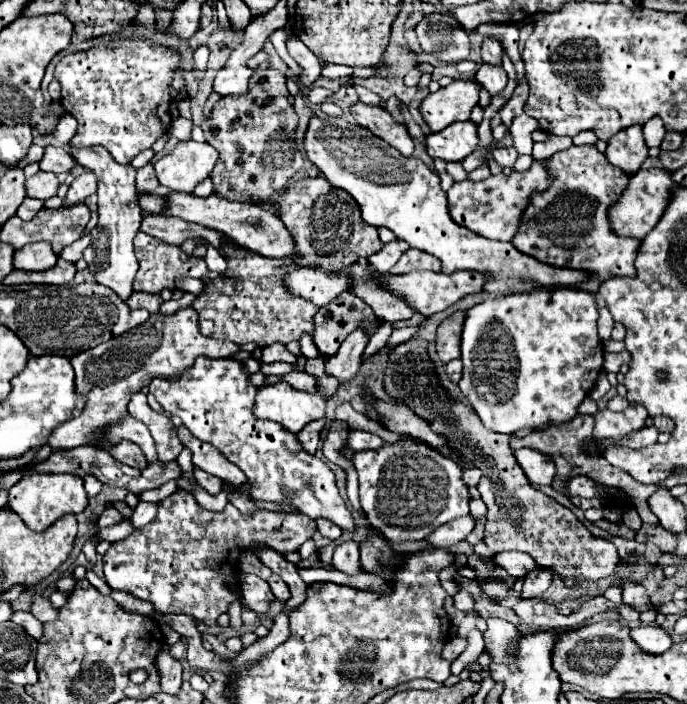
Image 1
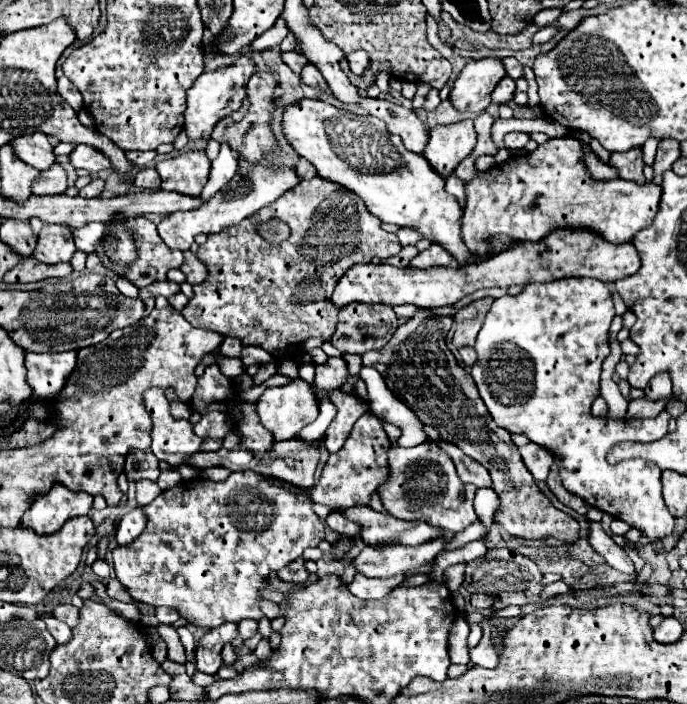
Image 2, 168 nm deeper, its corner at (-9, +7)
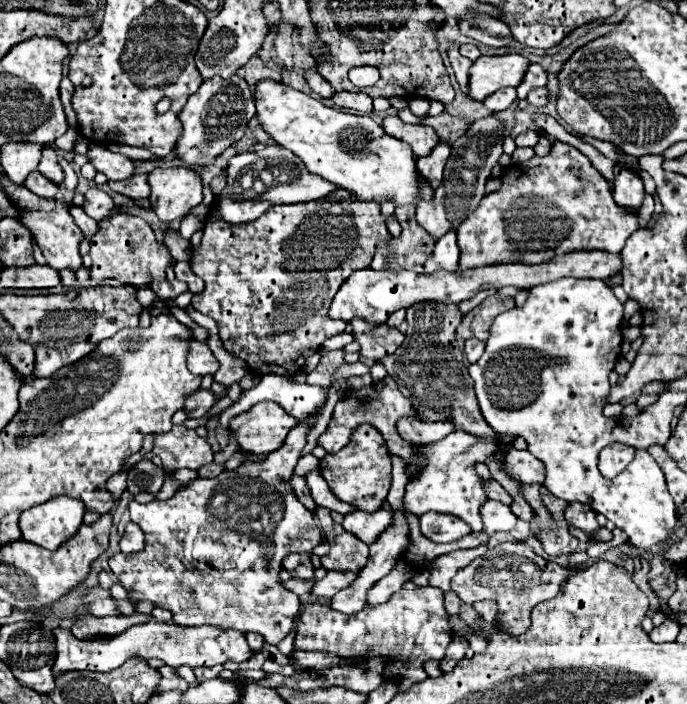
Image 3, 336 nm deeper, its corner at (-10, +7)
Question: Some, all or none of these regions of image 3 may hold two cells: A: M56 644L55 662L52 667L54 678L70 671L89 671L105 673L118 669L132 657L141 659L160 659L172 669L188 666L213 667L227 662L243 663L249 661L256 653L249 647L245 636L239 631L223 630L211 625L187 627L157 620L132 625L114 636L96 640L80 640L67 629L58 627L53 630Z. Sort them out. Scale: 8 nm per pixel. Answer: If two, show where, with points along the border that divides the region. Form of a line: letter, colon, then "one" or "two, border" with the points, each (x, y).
A: one

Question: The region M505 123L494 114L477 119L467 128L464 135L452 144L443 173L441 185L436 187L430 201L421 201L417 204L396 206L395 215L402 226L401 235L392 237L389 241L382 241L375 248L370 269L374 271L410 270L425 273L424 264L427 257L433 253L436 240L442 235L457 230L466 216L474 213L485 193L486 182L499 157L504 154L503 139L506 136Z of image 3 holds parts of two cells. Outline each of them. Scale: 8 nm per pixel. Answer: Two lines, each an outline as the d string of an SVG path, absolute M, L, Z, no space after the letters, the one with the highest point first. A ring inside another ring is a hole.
M491 113L470 124L465 134L452 144L452 152L445 164L441 185L436 187L430 201L423 200L416 206L416 220L435 240L439 240L450 230L457 230L466 216L474 213L483 200L491 171L497 163L499 164L499 157L504 154L504 129L505 123Z
M415 204L396 206L395 215L402 226L401 235L377 244L370 269L425 273L424 264L433 253L435 238L416 220Z

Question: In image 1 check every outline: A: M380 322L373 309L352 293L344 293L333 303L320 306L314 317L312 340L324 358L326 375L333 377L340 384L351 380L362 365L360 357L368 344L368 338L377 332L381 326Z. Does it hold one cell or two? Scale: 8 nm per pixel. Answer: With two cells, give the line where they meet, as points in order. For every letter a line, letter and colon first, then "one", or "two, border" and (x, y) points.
A: two, border (367, 338), (361, 330), (353, 331), (339, 346), (334, 355), (324, 358)

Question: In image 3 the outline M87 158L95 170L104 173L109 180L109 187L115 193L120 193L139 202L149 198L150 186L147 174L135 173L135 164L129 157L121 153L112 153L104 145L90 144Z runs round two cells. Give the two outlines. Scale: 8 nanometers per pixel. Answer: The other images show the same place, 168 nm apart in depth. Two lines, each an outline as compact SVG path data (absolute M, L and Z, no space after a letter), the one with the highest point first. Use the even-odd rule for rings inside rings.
M90 144L87 158L95 170L104 173L108 180L127 181L135 173L135 164L121 153L112 153L104 145Z
M133 174L133 177L130 177L127 181L109 180L108 186L115 193L120 193L125 197L131 198L132 202L139 202L141 199L149 198L150 186L147 177L147 174Z

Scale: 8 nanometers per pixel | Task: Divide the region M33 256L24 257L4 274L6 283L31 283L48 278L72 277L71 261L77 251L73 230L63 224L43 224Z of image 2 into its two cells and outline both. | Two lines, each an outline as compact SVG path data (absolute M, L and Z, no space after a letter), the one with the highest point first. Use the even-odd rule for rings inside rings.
M43 224L33 256L48 265L69 262L77 251L73 230L63 224Z
M24 257L17 265L4 274L6 283L31 283L48 278L72 277L74 272L70 262L48 265L31 257Z

